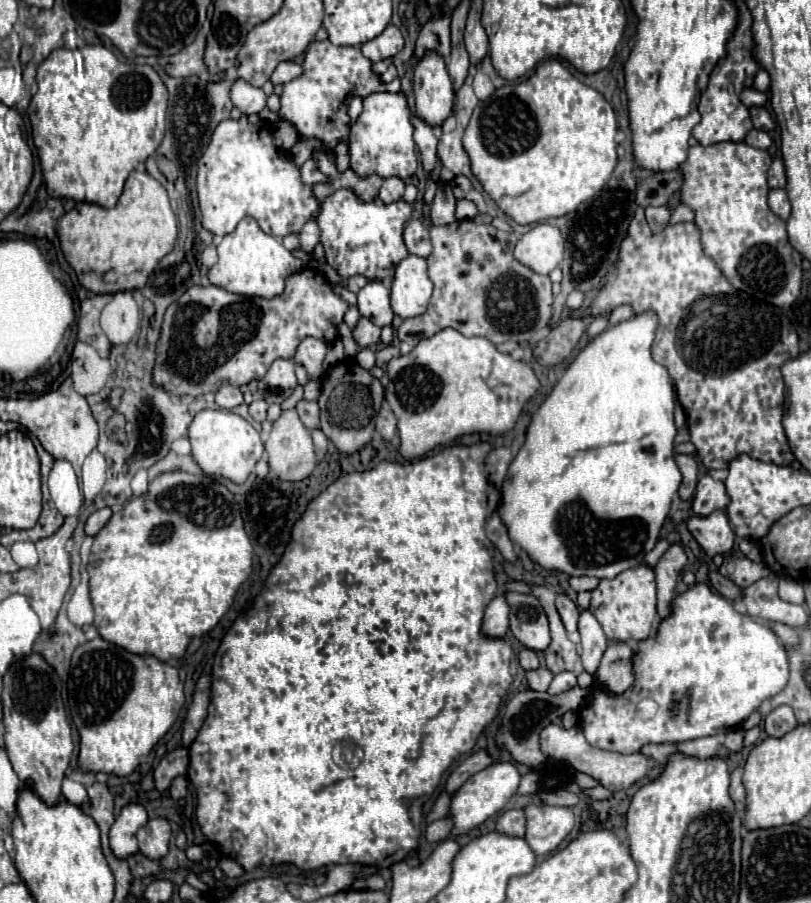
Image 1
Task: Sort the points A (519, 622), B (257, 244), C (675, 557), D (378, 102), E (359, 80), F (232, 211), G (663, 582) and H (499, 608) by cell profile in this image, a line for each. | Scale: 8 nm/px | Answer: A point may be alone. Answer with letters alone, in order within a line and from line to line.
A
B
C G
D
E
F
H

